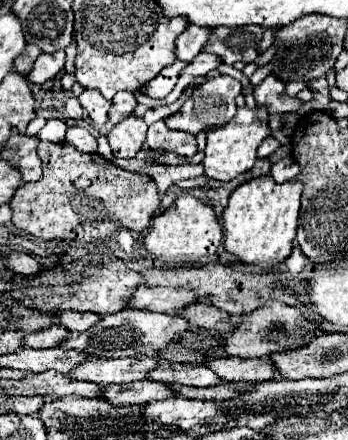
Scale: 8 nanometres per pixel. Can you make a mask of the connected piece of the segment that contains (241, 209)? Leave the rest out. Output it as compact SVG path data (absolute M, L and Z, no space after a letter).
M262 175L244 181L230 193L228 207L222 213L224 247L238 261L260 265L268 271L274 263L284 261L294 245L302 185L298 179L276 183L272 175Z

